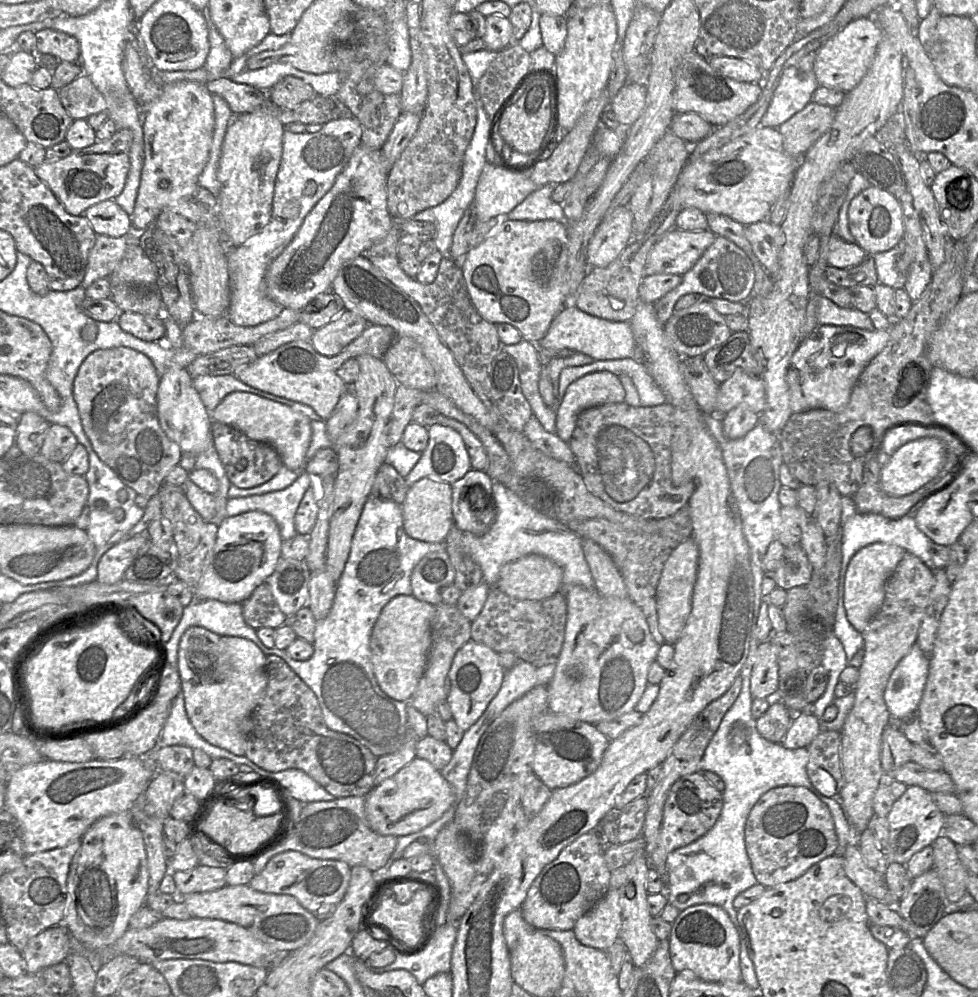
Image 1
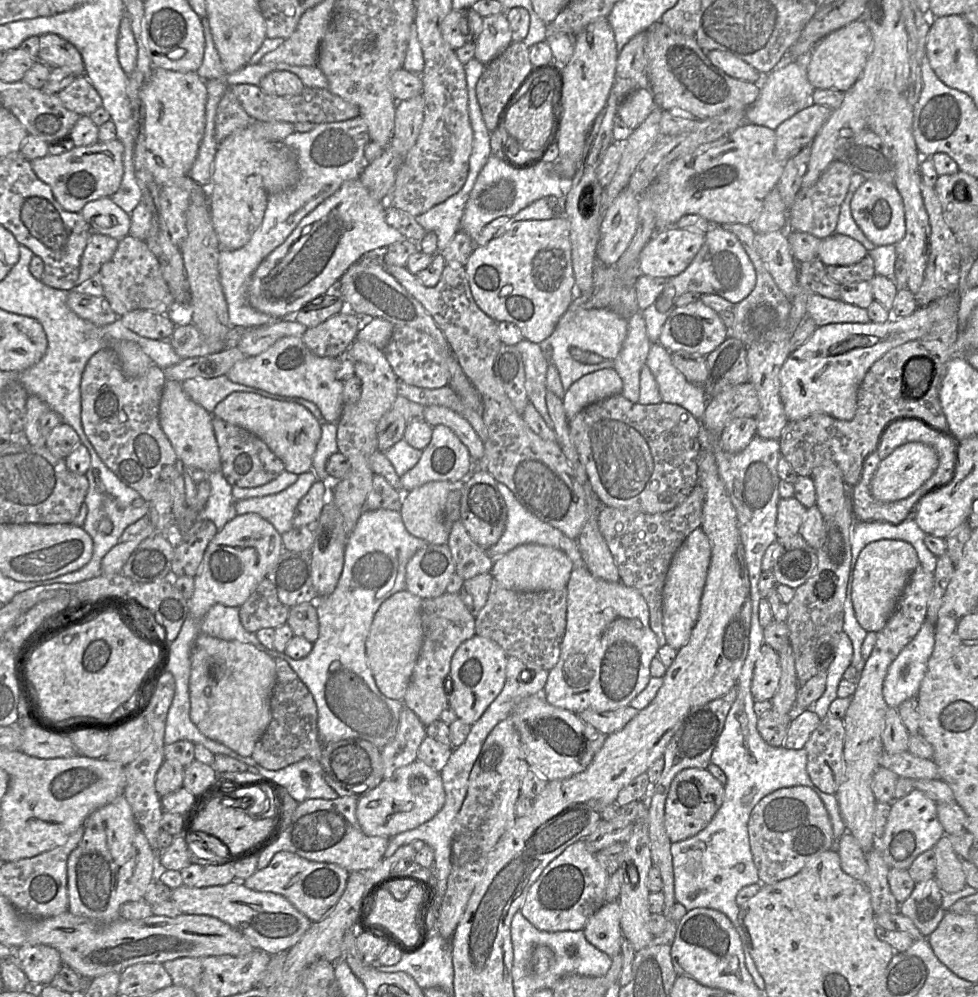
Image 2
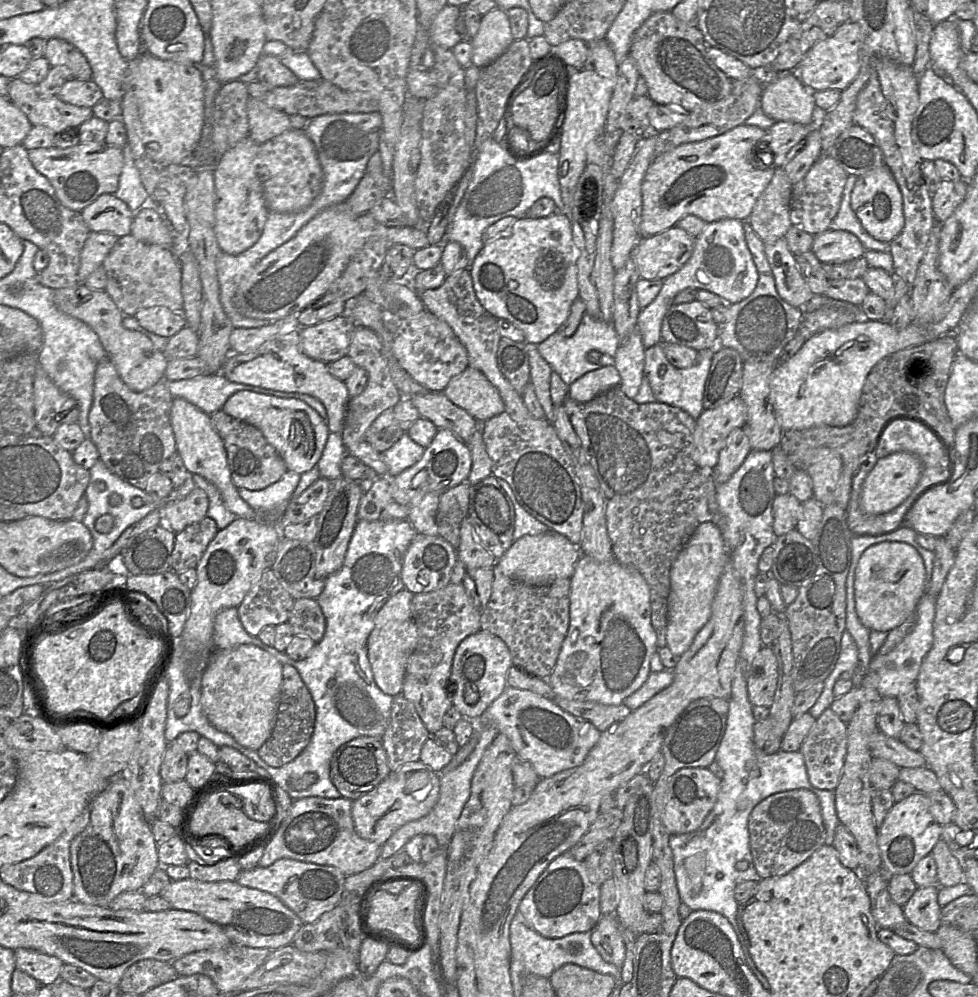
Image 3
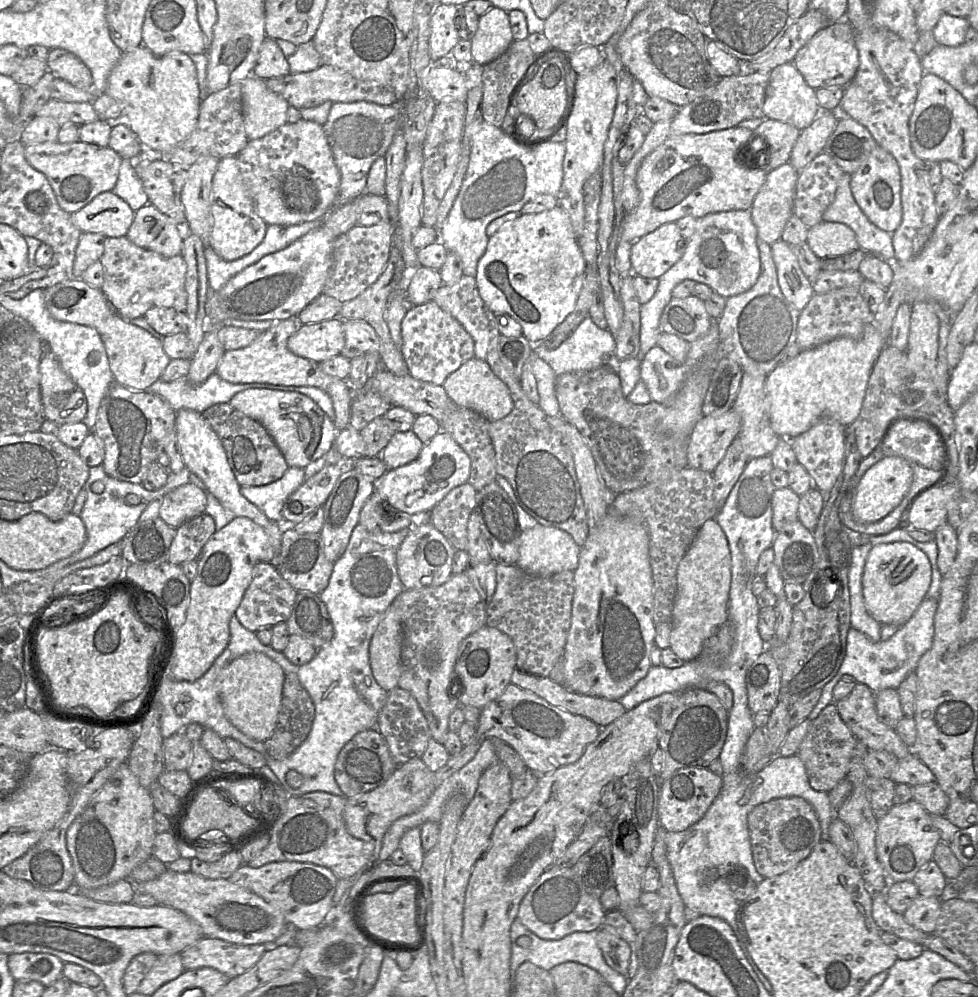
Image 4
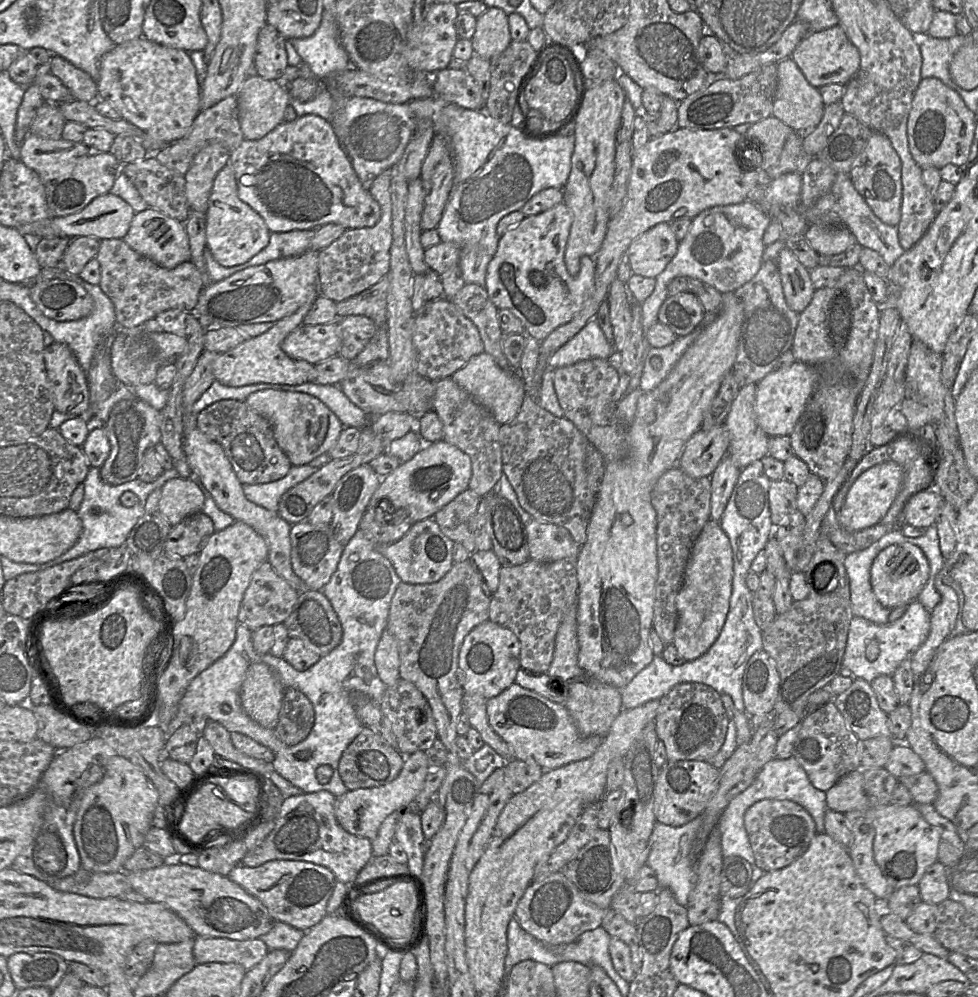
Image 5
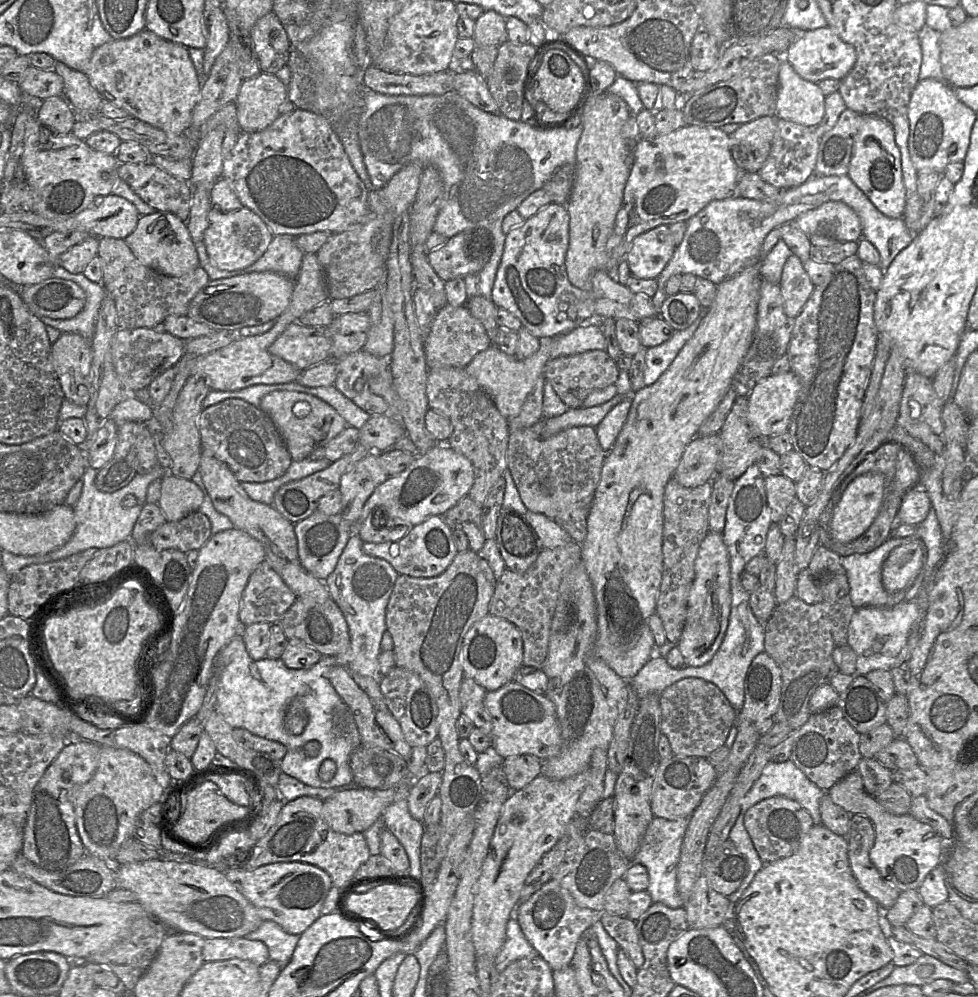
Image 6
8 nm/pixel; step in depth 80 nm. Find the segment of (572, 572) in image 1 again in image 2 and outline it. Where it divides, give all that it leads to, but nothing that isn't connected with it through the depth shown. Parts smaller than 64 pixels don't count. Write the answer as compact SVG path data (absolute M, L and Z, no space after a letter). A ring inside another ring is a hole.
M497 482L497 487L507 506L507 522L505 530L499 541L490 548L485 549L492 560L495 561L497 558L506 554L519 545L538 544L551 546L562 550L571 559L574 568L585 566L580 550L578 548L577 540L567 537L557 528L540 520L538 517L532 514L518 501L513 492L505 484Z

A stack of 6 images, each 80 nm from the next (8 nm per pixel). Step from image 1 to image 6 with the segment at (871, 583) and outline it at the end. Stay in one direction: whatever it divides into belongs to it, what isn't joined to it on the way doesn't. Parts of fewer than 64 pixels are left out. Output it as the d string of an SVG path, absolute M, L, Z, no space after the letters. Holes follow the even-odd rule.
M914 540L893 549L882 568L882 584L888 593L910 588L924 566L926 546L922 540Z

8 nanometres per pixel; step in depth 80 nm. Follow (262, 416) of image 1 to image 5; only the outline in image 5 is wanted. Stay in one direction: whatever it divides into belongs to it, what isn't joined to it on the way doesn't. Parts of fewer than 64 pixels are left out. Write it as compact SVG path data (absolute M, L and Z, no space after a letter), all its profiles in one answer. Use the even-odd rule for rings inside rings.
M266 389L251 393L245 403L269 421L278 446L288 457L292 466L308 465L314 458L328 454L344 427L324 403L306 393Z

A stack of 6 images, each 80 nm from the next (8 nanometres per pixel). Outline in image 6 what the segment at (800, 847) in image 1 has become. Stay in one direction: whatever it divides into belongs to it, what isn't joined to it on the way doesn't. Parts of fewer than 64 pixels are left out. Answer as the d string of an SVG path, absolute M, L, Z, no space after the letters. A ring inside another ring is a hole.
M783 796L770 797L750 807L745 813L744 824L764 864L794 854L804 835L814 825L809 812L803 806Z

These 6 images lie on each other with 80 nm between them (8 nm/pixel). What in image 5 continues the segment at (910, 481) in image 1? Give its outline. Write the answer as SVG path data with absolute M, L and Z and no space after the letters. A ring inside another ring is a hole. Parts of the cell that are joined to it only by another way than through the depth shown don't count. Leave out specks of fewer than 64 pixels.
M891 459L861 473L850 487L838 512L840 526L846 531L856 532L879 523L896 498L902 480L902 468Z

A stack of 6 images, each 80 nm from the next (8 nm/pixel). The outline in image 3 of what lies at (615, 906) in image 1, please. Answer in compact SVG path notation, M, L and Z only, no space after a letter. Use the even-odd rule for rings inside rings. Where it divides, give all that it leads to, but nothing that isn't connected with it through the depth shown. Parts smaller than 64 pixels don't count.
M614 914L602 915L591 930L591 942L601 957L608 963L620 968L625 959L619 921Z

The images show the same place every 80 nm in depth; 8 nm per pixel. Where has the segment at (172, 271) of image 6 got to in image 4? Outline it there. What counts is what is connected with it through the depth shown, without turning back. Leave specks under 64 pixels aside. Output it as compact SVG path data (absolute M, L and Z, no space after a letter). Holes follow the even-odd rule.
M152 204L137 210L126 236L135 245L164 257L181 255L184 231Z

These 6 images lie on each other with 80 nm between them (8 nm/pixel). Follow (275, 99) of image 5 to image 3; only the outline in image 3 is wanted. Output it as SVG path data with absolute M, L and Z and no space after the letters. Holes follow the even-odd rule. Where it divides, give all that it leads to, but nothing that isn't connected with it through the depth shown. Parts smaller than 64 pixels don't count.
M249 97L247 109L249 138L256 144L265 143L291 129L287 114L255 98Z

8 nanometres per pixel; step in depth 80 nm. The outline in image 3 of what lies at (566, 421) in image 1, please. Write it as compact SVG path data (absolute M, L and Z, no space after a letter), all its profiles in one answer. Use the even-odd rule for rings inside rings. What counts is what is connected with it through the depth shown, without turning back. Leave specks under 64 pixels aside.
M614 366L600 367L575 380L568 388L568 397L580 403L588 402L614 387L619 387L620 380Z

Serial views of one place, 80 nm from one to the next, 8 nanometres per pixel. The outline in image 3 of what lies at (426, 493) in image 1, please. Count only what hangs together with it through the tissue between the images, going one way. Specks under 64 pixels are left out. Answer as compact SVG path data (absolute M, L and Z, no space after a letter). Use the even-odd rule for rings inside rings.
M428 493L422 497L419 503L409 508L407 520L417 534L438 536L436 513L442 493Z

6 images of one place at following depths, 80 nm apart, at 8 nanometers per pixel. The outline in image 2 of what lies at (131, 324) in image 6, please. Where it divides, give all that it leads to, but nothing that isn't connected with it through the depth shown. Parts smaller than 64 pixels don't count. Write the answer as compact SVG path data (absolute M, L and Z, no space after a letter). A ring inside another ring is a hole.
M127 235L119 240L112 258L100 270L104 297L118 316L134 311L148 310L166 313L172 308L174 298L163 278L158 258L149 249L145 240Z

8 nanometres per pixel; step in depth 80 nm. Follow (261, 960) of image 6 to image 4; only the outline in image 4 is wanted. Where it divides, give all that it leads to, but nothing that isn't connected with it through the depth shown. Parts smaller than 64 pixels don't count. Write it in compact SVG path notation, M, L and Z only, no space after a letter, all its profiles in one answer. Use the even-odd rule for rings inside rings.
M203 937L181 952L181 959L185 970L210 967L230 979L251 969L266 951L263 944L234 944Z

